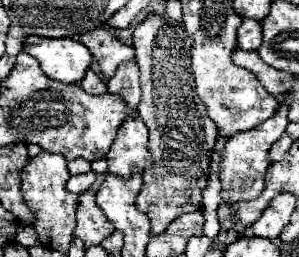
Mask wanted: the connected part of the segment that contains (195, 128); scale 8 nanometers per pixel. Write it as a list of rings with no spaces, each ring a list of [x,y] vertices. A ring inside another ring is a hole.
[[[150,16],[132,34],[134,48],[122,44],[114,34],[106,28],[96,28],[96,32],[86,32],[80,36],[82,44],[90,48],[92,56],[98,60],[100,70],[106,78],[114,76],[116,68],[122,62],[130,62],[136,58],[140,66],[140,86],[142,100],[138,112],[144,124],[150,130],[150,154],[154,166],[144,172],[144,192],[138,196],[138,204],[142,212],[148,212],[152,222],[152,234],[160,234],[168,228],[168,224],[184,214],[202,210],[204,188],[208,184],[210,162],[214,144],[218,138],[218,128],[210,120],[204,102],[200,100],[192,76],[192,40],[184,32],[184,26],[172,24],[160,16]]]

